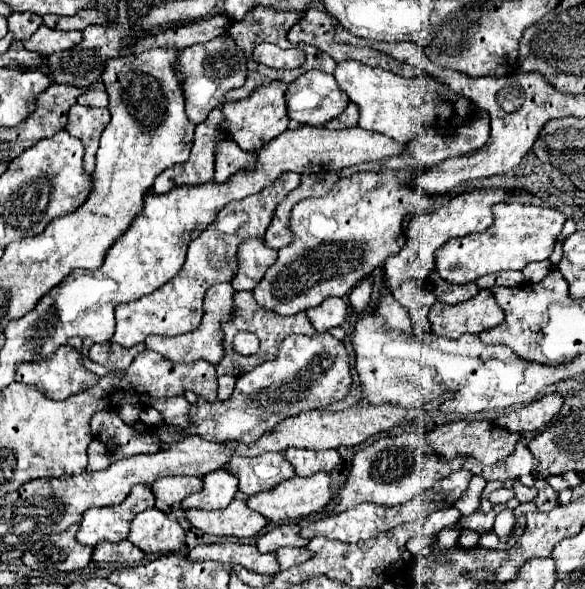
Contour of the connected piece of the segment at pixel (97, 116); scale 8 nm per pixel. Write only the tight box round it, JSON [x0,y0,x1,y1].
[65,104,111,172]

